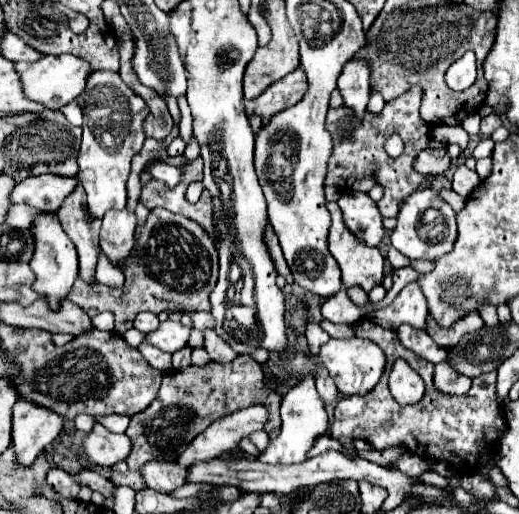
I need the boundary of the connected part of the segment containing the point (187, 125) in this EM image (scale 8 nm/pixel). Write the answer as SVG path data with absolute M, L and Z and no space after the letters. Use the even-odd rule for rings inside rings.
M183 97L181 101L179 101L179 109L181 109L181 131L179 131L179 135L185 139L185 143L189 145L191 143L191 139L193 139L193 133L191 133L191 109L189 109L189 105L187 105L187 99Z

